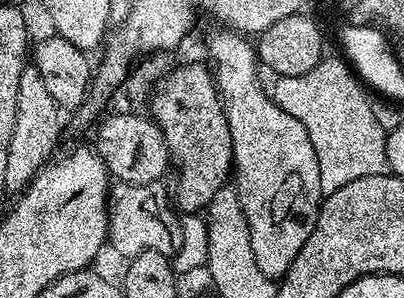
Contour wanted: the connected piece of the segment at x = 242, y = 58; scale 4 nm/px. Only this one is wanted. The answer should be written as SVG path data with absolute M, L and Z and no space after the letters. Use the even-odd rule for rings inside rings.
M233 30L218 31L222 32L212 33L206 48L210 51L209 63L212 65L214 84L218 88L218 96L222 100L222 109L228 118L228 130L234 143L232 172L236 180L238 176L236 187L240 206L244 206L244 214L248 218L248 234L252 234L252 254L256 257L256 266L264 270L268 279L278 282L288 270L288 266L292 266L296 254L300 254L304 242L308 242L312 226L316 226L318 210L324 199L320 186L320 167L305 126L292 114L282 110L265 87L262 89L255 45L251 41L249 44L246 41L249 39L243 33Z

